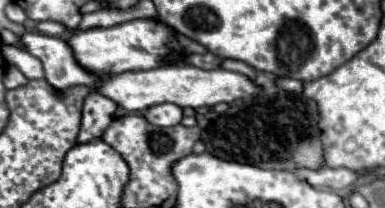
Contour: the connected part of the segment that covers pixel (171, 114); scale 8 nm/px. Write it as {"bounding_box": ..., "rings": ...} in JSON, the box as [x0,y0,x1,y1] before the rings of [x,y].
{"bounding_box":[145,103,183,127],"rings":[[[161,103],[155,107],[149,107],[145,113],[147,121],[151,121],[153,125],[159,127],[169,127],[169,125],[177,125],[183,119],[183,109],[175,103]]]}

